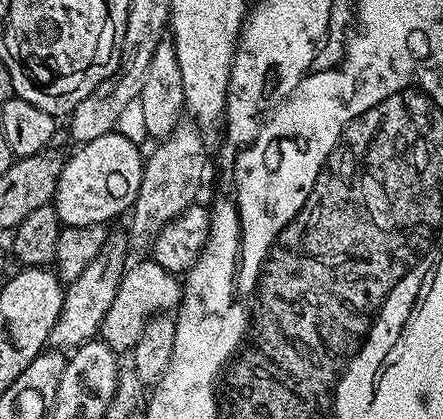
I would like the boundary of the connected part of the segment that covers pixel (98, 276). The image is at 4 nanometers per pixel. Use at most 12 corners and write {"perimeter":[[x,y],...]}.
{"perimeter":[[128,237],[65,286],[49,344],[73,351],[99,336],[128,268]]}

